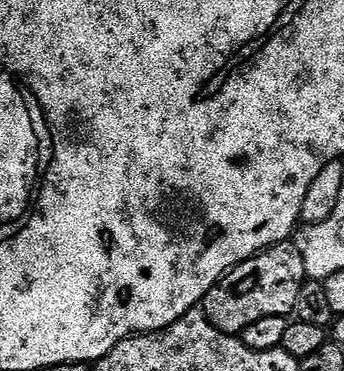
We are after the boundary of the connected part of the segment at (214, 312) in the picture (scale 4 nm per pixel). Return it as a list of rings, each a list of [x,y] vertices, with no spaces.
[[[295,243],[276,244],[242,262],[219,280],[204,296],[202,311],[218,330],[239,334],[246,330],[246,326],[251,326],[261,318],[291,317],[295,313],[298,294],[305,279],[306,266]]]

